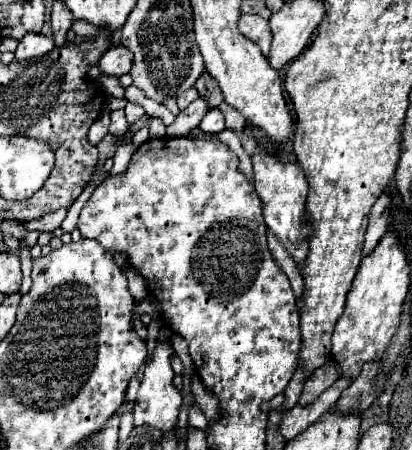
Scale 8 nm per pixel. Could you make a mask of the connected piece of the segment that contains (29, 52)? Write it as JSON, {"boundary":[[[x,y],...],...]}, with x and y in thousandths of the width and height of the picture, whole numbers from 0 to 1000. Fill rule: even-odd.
{"boundary":[[[68,73],[68,78],[58,78],[58,87],[49,91],[49,100],[39,109],[39,131],[63,136],[78,127],[102,127],[102,122],[121,118],[126,109],[131,109],[131,91],[121,82],[107,82],[97,73]]]}

